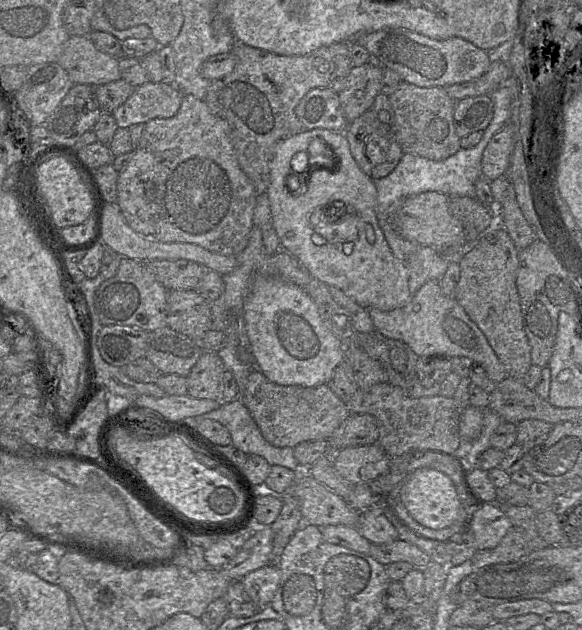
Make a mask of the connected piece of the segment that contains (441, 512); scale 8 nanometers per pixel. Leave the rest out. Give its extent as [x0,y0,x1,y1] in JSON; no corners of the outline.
[401,468,458,530]

